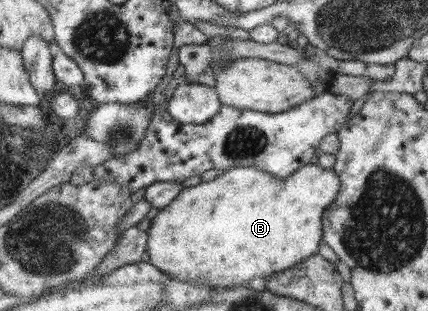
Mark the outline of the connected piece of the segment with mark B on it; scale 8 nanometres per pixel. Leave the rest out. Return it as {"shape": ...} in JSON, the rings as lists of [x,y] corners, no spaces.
{"shape":[[[305,163],[296,171],[293,171],[286,177],[274,177],[265,171],[260,171],[257,167],[236,167],[232,170],[224,170],[222,174],[213,180],[200,182],[195,186],[184,188],[178,197],[170,205],[159,209],[150,231],[148,231],[148,249],[150,263],[164,273],[180,279],[188,284],[204,284],[208,288],[220,290],[222,288],[232,288],[235,286],[244,286],[253,278],[265,277],[273,272],[282,272],[285,269],[295,266],[302,262],[306,257],[318,254],[319,244],[322,243],[322,225],[321,217],[325,207],[329,206],[332,198],[337,195],[339,188],[338,176],[332,169],[324,169],[317,164]]]}

